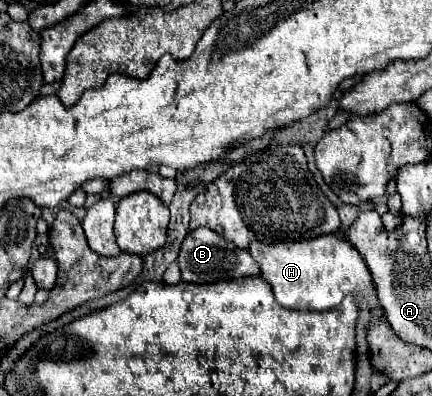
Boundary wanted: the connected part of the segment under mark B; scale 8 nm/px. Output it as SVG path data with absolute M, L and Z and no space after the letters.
M195 228L185 236L185 240L181 244L181 250L179 250L177 264L181 268L181 278L185 282L193 282L193 284L235 280L235 278L259 274L259 264L251 258L251 254L247 250L237 248L231 242L225 242L211 228Z

